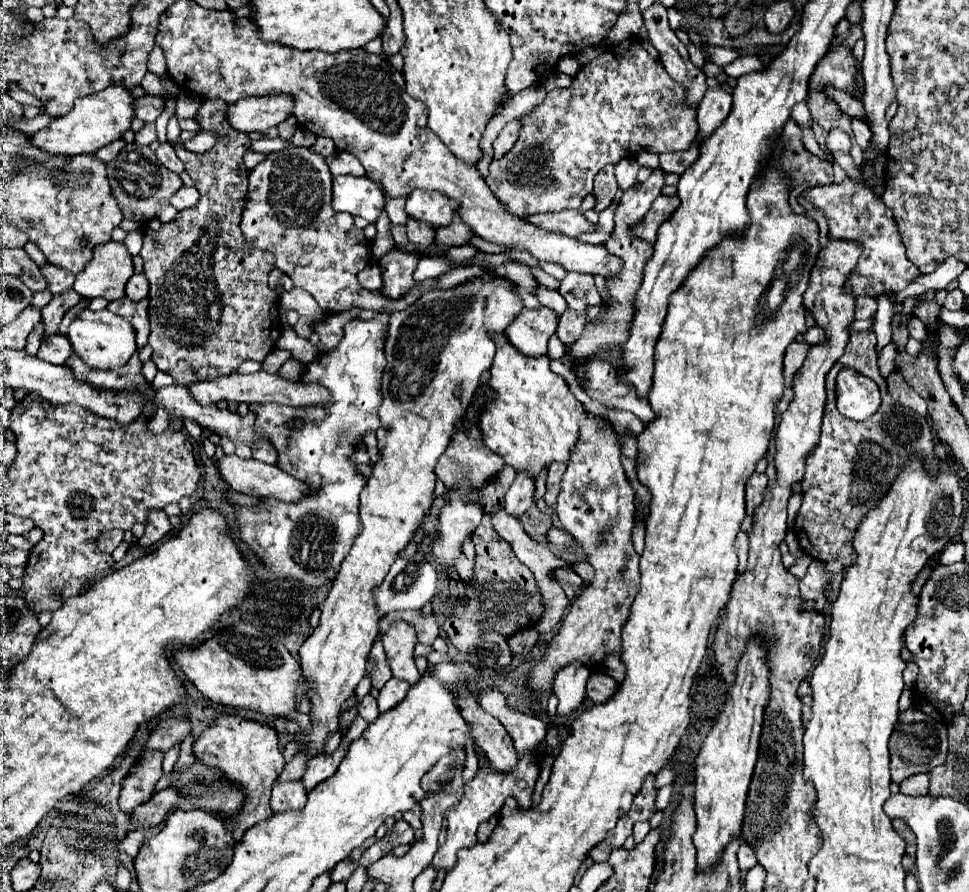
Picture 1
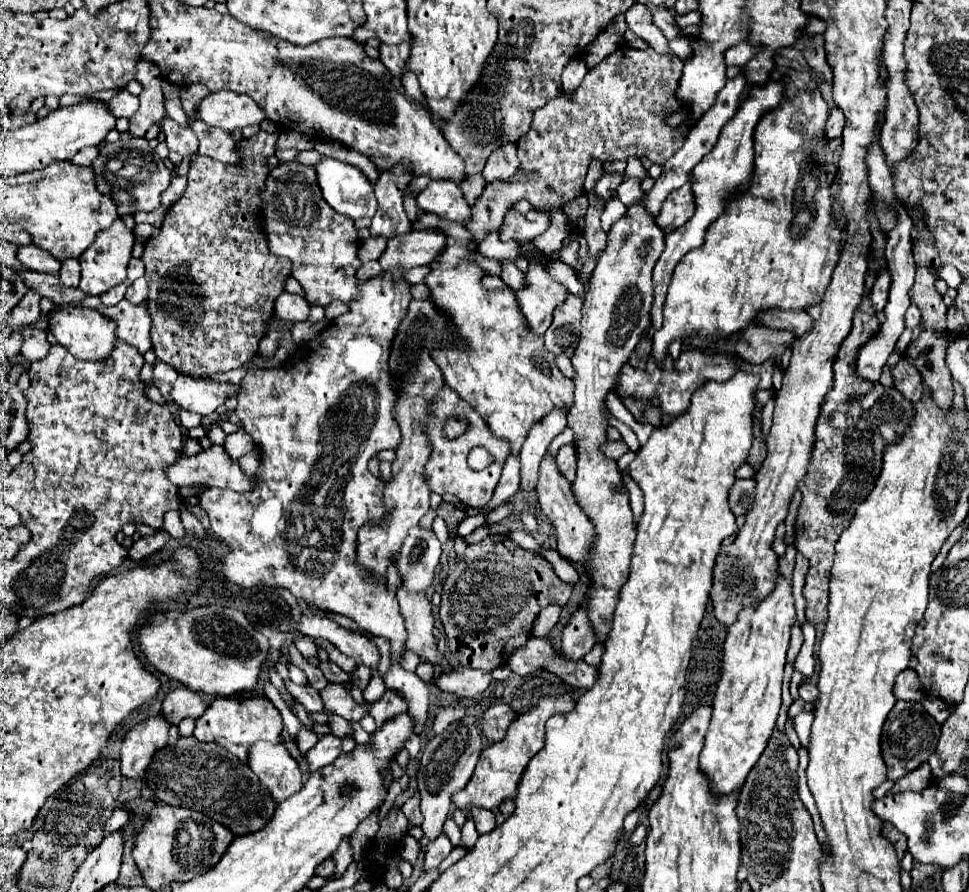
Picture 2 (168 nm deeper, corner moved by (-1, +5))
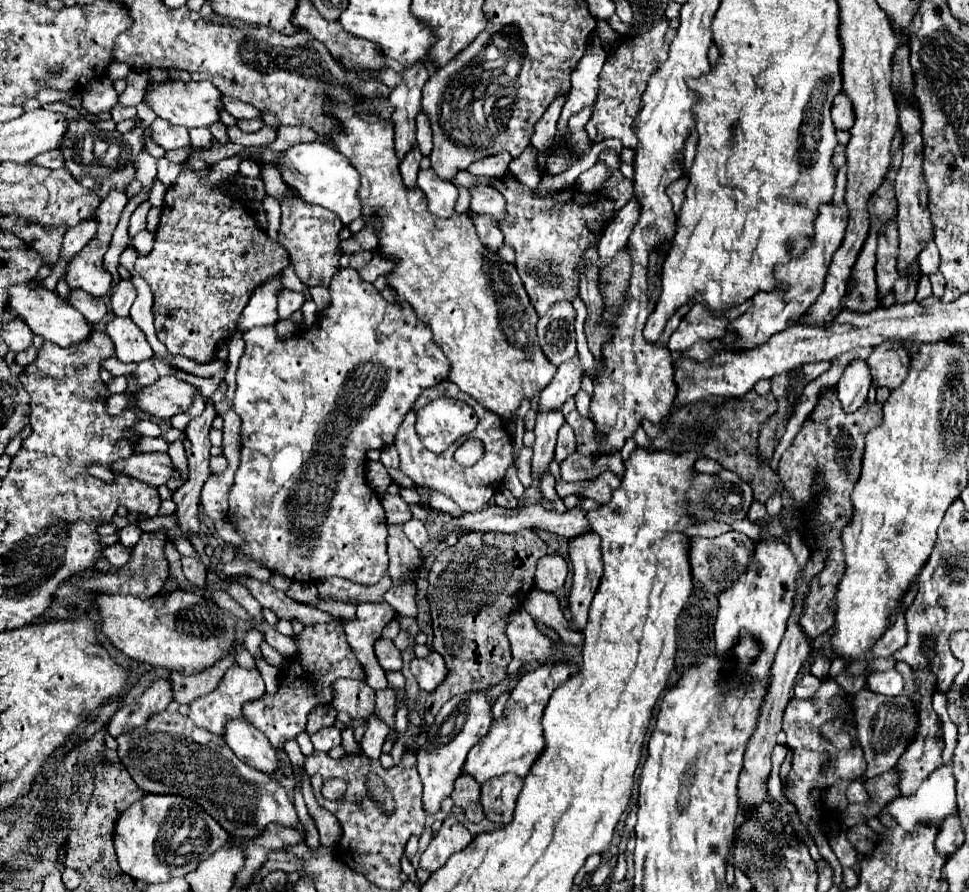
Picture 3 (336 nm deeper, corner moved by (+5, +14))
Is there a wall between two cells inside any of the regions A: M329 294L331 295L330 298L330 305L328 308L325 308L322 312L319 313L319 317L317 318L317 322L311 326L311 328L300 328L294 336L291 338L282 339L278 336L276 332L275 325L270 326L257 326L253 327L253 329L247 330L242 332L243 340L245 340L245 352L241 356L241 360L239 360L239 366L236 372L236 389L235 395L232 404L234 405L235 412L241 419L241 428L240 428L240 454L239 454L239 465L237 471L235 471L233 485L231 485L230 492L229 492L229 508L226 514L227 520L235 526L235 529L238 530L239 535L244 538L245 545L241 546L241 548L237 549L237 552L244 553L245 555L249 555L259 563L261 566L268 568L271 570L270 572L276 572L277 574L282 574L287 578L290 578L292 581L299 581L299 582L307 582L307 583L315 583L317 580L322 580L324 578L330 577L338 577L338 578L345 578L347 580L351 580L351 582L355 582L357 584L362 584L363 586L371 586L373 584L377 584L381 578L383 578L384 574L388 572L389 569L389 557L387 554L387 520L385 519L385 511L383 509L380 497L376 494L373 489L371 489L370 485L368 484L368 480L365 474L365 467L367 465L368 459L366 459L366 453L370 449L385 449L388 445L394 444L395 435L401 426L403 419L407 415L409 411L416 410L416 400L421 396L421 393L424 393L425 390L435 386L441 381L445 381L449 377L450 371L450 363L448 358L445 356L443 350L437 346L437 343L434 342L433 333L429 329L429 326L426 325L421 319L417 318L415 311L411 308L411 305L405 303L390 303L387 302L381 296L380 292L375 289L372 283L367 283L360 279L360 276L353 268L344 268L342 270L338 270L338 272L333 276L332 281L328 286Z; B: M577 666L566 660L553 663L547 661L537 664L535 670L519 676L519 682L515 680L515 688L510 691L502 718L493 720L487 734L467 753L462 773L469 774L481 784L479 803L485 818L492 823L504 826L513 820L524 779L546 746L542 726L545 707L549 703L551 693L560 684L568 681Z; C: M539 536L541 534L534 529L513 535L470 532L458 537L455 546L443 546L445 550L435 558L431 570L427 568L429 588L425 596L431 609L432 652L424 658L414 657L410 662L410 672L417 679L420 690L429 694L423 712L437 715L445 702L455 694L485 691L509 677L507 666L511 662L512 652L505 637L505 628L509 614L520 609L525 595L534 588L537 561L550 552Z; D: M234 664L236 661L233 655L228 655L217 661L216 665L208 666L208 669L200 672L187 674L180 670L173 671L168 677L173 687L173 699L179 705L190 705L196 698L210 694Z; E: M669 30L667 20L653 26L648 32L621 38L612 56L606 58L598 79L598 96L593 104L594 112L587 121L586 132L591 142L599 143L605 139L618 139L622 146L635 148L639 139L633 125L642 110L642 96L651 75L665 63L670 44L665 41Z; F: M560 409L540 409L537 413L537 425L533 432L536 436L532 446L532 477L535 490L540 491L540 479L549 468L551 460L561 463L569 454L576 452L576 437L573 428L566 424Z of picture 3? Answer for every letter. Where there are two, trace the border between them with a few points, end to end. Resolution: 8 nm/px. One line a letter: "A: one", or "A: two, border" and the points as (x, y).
A: one
B: two, border (523, 779), (514, 773), (508, 772), (500, 776), (490, 777), (481, 784)
C: two, border (432, 651), (435, 651), (443, 659), (447, 673), (443, 681), (427, 692)
D: one
E: one
F: two, border (565, 423), (557, 430), (553, 452), (554, 458)

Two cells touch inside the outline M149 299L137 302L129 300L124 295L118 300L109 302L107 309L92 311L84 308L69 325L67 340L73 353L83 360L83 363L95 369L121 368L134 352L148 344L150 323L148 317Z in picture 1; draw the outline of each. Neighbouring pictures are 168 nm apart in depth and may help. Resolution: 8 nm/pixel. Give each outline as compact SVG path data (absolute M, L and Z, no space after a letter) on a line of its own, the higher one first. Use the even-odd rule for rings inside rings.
M124 295L118 300L109 302L107 310L114 315L121 316L127 323L131 324L135 333L135 344L137 350L148 344L150 335L150 323L148 317L149 299L143 299L137 302L129 300L128 296Z
M84 308L69 325L67 340L69 340L73 353L83 360L83 363L95 369L121 368L128 359L137 352L135 333L131 324L121 316L114 315L110 310L92 311Z

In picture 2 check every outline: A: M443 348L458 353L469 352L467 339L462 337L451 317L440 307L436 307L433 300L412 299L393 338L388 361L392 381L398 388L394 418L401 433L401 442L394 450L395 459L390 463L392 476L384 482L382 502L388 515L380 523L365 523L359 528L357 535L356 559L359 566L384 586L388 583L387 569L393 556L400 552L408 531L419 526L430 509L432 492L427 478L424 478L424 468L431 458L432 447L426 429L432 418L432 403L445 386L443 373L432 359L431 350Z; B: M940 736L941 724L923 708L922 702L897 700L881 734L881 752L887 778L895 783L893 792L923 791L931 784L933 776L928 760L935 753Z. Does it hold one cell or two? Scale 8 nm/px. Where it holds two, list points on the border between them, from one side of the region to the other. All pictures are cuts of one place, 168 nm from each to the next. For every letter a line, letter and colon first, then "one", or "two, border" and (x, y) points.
A: one
B: two, border (927, 762), (923, 762), (894, 781)

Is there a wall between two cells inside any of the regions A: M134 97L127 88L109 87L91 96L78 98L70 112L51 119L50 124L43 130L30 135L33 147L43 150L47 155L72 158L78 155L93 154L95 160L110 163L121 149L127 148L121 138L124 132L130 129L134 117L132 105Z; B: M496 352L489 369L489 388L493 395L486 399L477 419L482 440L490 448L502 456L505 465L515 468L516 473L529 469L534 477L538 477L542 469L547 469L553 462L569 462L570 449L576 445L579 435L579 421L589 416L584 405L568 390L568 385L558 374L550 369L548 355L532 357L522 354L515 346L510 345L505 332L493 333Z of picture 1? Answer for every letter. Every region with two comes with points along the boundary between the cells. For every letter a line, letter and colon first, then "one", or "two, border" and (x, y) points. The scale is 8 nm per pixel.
A: two, border (119, 139), (107, 143), (92, 153)
B: one

